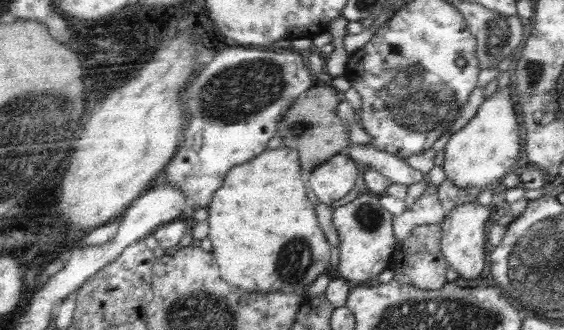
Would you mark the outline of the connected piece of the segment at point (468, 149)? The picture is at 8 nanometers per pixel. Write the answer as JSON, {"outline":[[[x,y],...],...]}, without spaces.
{"outline":[[[511,85],[498,87],[479,107],[477,114],[457,133],[451,134],[444,147],[443,171],[446,179],[461,189],[483,189],[495,185],[519,159],[520,131],[512,103]]]}

